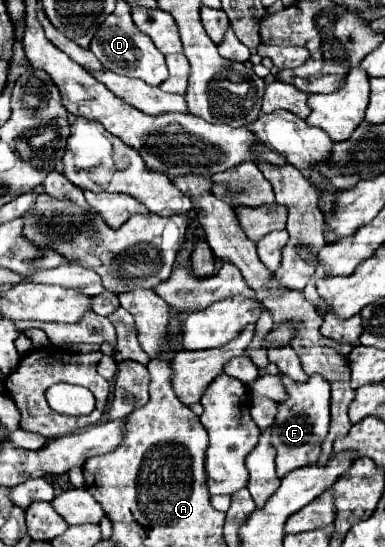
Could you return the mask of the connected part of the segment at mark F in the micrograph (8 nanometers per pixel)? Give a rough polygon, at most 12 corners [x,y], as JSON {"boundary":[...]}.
{"boundary":[[280,375],[270,429],[278,477],[314,463],[330,429],[330,385]]}

